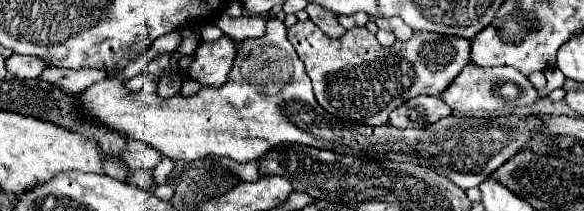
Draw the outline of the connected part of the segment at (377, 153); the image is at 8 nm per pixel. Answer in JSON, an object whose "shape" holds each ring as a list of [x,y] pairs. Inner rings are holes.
{"shape":[[[279,19],[267,21],[265,37],[245,39],[239,45],[235,65],[227,83],[221,87],[203,87],[191,97],[175,95],[163,99],[157,95],[157,79],[151,79],[141,91],[127,89],[119,79],[103,79],[79,95],[77,109],[79,115],[103,123],[125,139],[143,141],[173,161],[197,161],[219,155],[247,163],[261,159],[275,145],[299,143],[347,157],[389,157],[389,161],[429,165],[461,189],[477,187],[511,159],[519,147],[529,141],[529,135],[541,127],[537,115],[507,115],[495,119],[451,115],[431,127],[403,131],[393,125],[369,127],[341,121],[317,103],[305,65],[289,43],[287,29]],[[261,139],[269,145],[259,145]]]}

